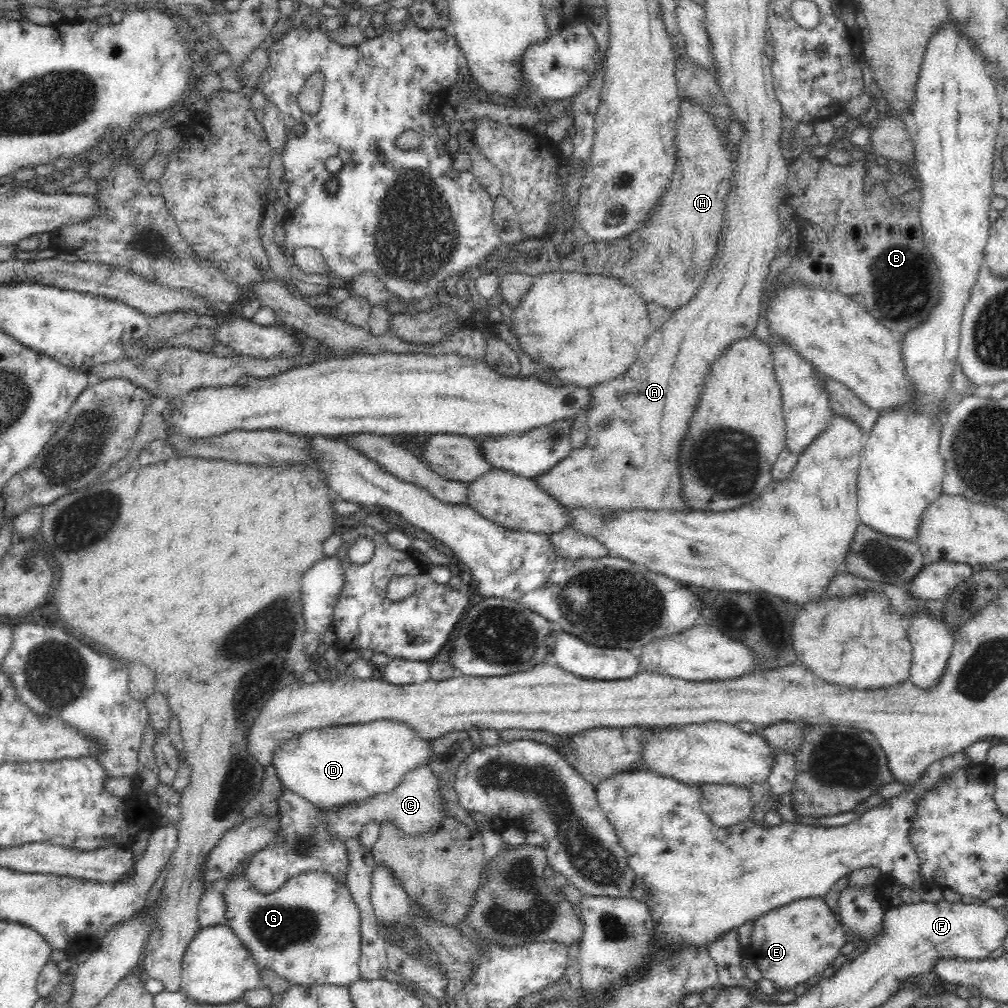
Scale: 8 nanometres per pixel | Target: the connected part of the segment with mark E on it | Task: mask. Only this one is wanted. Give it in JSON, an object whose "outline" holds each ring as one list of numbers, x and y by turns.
{"outline":[[823,897,802,899,772,909,755,919,750,943,742,949,746,958,756,964,762,973,762,978,773,982,775,990,780,992,794,991,800,982,812,982,819,979,819,975,826,970,828,964,832,964,834,958,841,954,840,950,848,939,845,934,846,929,832,915,832,911,824,903]]}

